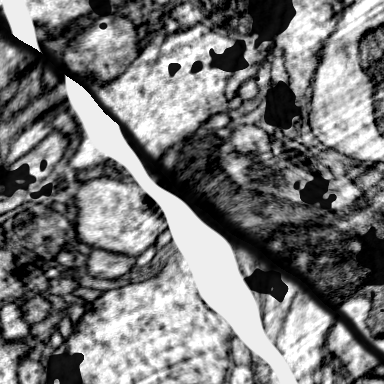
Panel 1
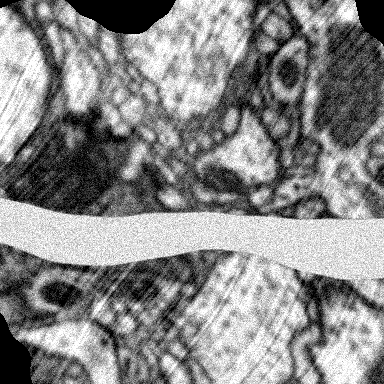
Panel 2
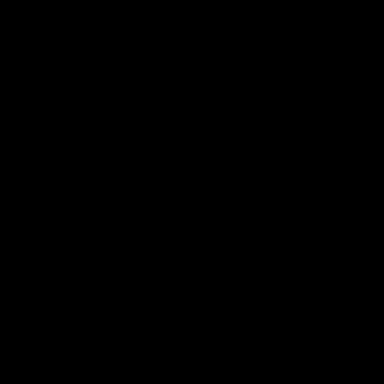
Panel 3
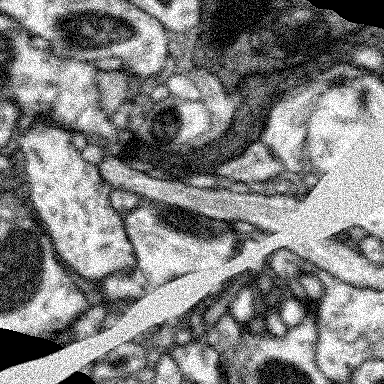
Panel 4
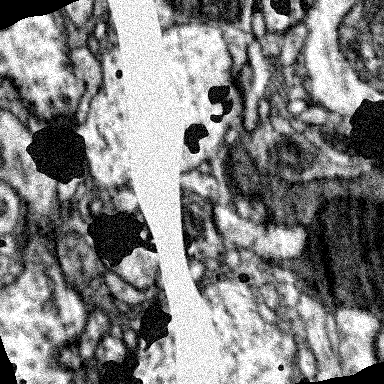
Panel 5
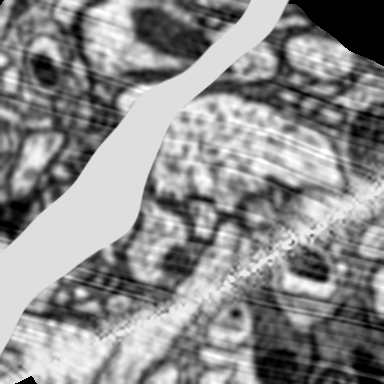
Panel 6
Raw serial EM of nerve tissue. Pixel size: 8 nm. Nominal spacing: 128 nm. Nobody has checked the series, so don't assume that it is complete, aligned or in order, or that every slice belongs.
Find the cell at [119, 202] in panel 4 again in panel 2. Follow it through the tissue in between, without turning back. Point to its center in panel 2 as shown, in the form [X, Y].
[261, 195]

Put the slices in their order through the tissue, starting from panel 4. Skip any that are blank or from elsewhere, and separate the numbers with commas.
4, 6, 1, 5, 2

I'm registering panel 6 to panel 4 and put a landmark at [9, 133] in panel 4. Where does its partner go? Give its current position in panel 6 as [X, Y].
[320, 123]

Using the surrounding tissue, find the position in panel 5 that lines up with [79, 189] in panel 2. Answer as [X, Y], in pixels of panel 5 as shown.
[338, 223]

